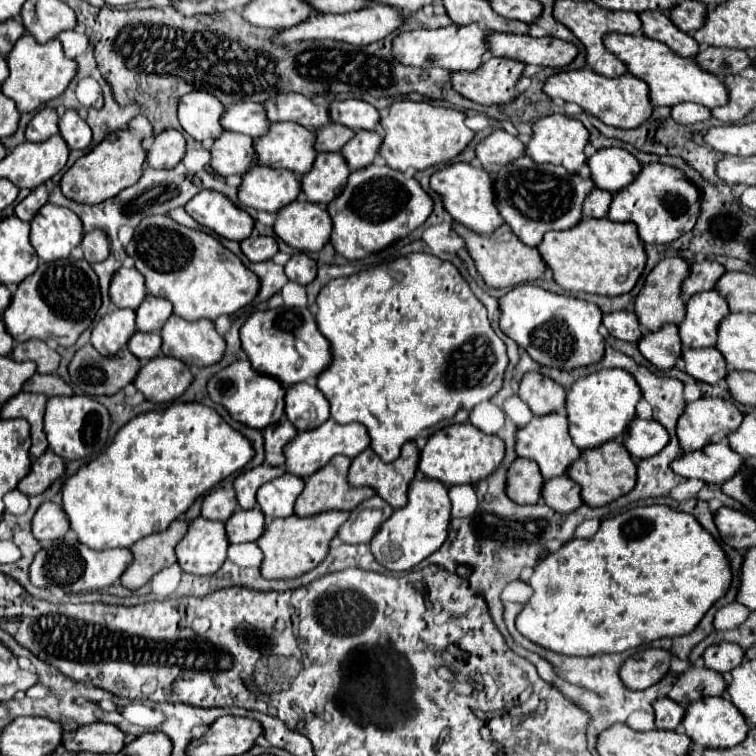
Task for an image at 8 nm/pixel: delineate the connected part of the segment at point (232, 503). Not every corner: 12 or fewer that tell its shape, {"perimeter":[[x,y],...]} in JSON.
{"perimeter":[[234,490],[204,496],[200,514],[226,522],[236,510]]}

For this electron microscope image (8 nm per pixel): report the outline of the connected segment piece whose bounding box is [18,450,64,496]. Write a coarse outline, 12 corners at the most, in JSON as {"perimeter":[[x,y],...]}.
{"perimeter":[[52,450],[34,458],[18,482],[26,496],[42,494],[64,476],[64,462]]}

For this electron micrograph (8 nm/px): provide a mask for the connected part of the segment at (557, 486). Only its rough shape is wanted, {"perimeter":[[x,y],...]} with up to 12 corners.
{"perimeter":[[568,476],[546,480],[542,500],[560,514],[582,506]]}

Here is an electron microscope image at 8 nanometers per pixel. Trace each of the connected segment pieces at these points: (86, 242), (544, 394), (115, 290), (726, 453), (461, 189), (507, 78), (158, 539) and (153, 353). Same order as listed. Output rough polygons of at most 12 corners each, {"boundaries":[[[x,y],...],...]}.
{"boundaries":[[[102,230],[84,234],[80,248],[84,260],[94,264],[110,254]],[[526,372],[518,396],[536,416],[564,408],[566,390]],[[120,268],[110,280],[116,308],[136,310],[146,296],[144,276]],[[726,442],[680,454],[682,478],[724,484],[742,466]],[[466,162],[430,176],[448,214],[478,234],[502,216],[492,178]],[[490,58],[476,72],[454,72],[454,90],[482,106],[518,92],[524,64]],[[188,522],[150,534],[130,546],[134,560],[122,574],[124,588],[138,590],[152,574],[176,562],[174,548]],[[136,332],[128,350],[140,360],[160,354],[158,332]]]}

